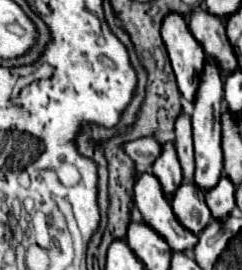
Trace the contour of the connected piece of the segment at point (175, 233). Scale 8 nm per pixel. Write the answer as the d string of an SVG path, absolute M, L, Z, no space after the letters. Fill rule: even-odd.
M144 172L138 176L134 186L134 202L144 216L144 222L166 240L172 252L186 252L196 246L198 236L182 228L154 174Z

